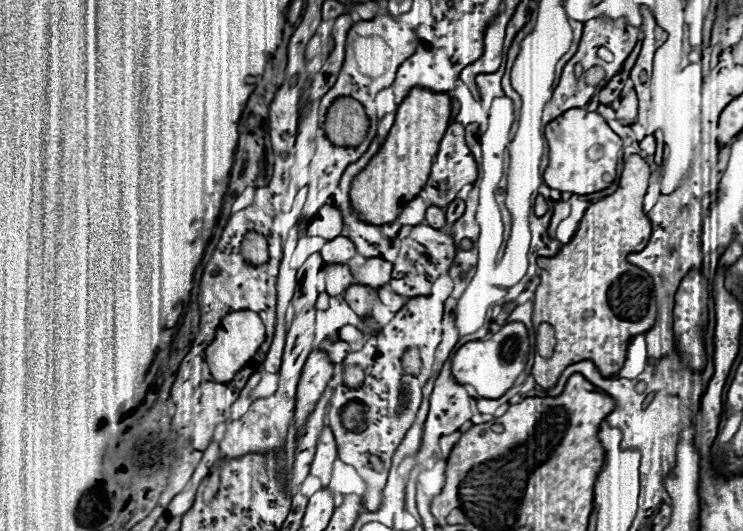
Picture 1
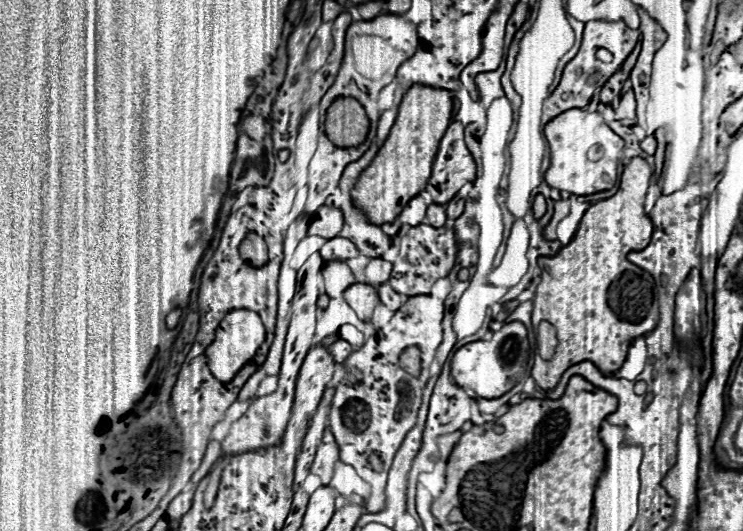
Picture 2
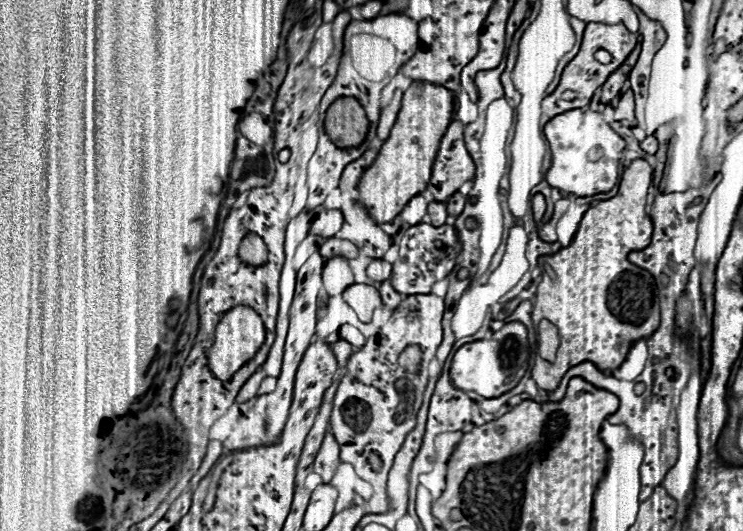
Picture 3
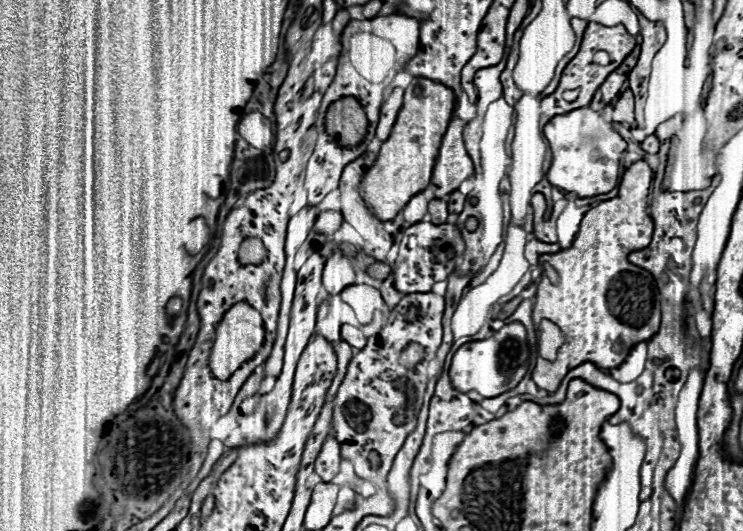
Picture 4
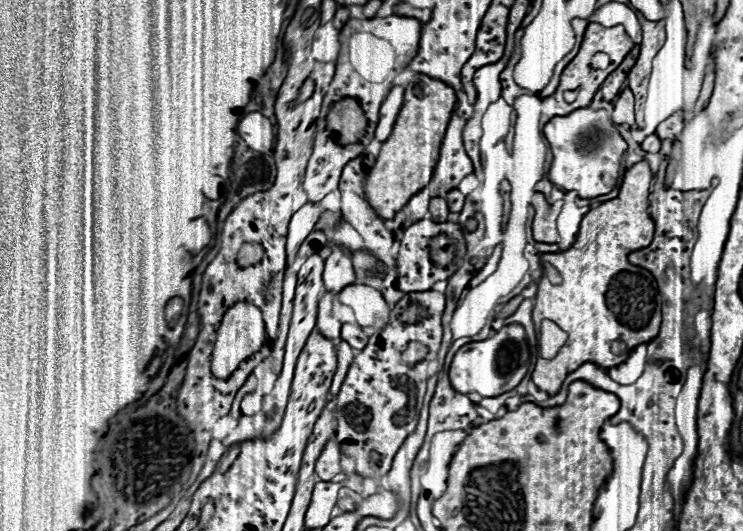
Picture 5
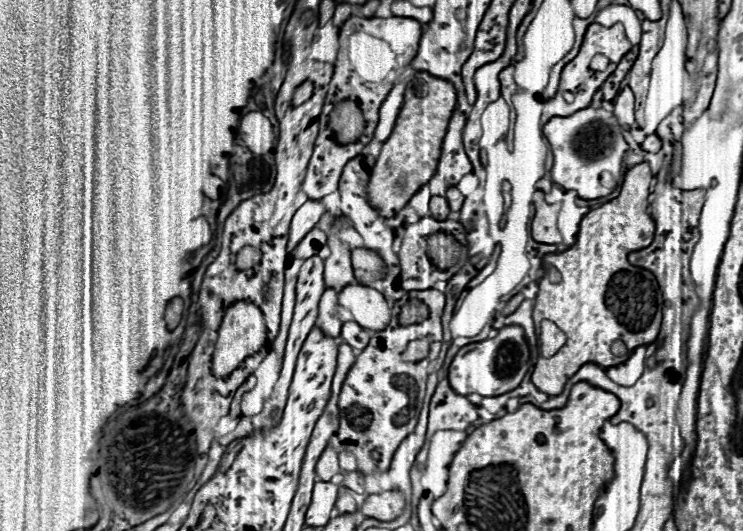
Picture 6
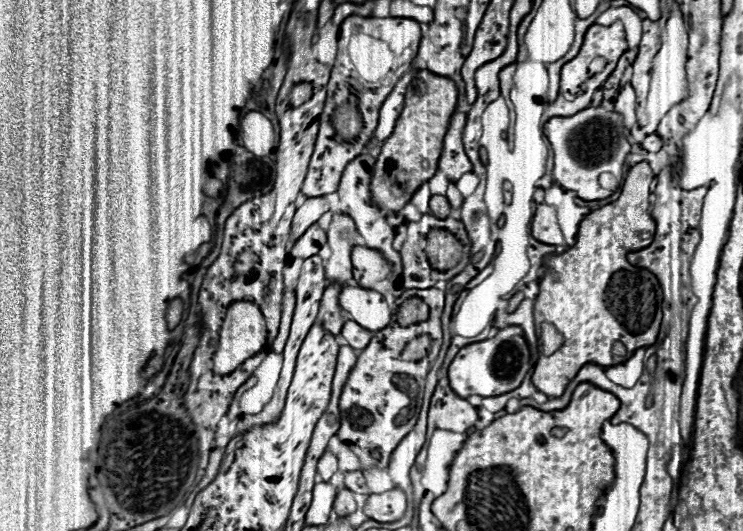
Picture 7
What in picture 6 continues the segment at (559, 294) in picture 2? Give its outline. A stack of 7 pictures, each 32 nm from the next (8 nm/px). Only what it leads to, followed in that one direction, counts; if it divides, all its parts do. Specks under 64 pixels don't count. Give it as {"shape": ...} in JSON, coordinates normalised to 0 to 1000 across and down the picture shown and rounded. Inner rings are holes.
{"shape":[[[861,305],[851,313],[837,343],[834,369],[810,384],[802,395],[794,395],[783,418],[775,444],[775,460],[754,478],[735,478],[729,490],[740,501],[746,501],[754,512],[754,531],[743,535],[740,524],[727,524],[727,546],[719,573],[719,610],[727,614],[729,603],[743,603],[762,633],[762,648],[743,670],[743,674],[727,674],[716,701],[716,719],[724,734],[735,738],[738,746],[751,746],[759,731],[759,712],[770,708],[783,685],[799,682],[810,693],[832,689],[840,682],[840,670],[826,670],[821,663],[824,644],[837,640],[851,663],[853,655],[864,648],[875,648],[883,640],[891,591],[886,591],[886,546],[880,546],[878,520],[869,516],[872,542],[869,542],[869,584],[867,573],[861,576],[856,595],[856,621],[845,621],[840,610],[829,603],[829,595],[816,576],[816,546],[818,527],[834,508],[859,512],[864,516],[864,505],[856,505],[845,493],[845,475],[869,467],[878,456],[880,444],[880,414],[875,411],[872,395],[872,365],[875,365],[875,343],[880,328],[875,324],[875,313],[869,305]]]}

